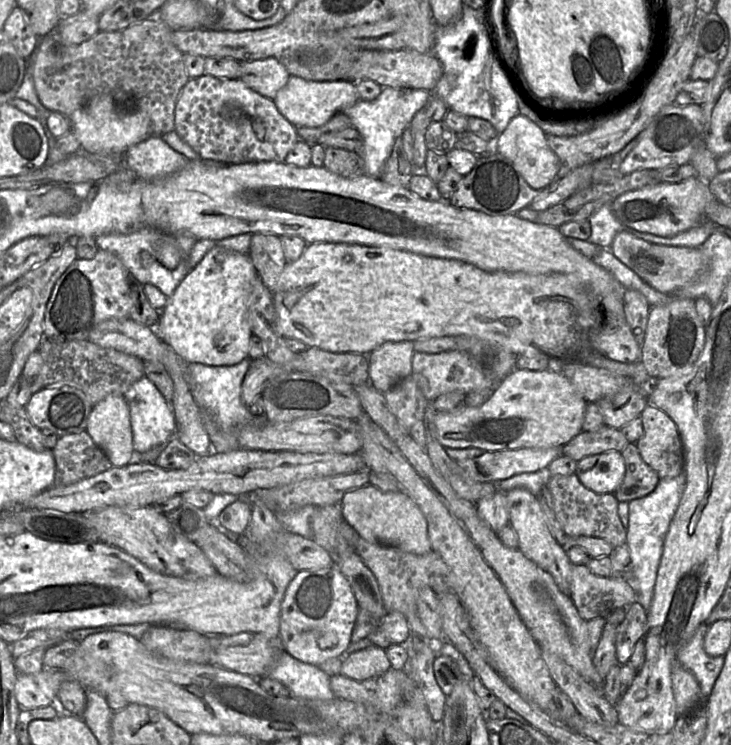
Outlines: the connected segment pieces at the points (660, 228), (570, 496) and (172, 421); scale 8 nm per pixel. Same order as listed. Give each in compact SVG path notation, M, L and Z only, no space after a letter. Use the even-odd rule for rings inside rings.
M698 177L678 183L658 183L628 191L616 197L610 207L614 216L625 226L638 232L671 237L704 221L706 205L715 199L707 182Z
M575 474L554 475L548 482L554 510L559 523L568 536L598 537L616 548L627 541L627 532L619 513L619 500L611 493L597 493L585 487Z
M146 376L133 383L124 394L130 411L130 421L133 435L133 448L136 453L144 453L152 448L165 445L171 438L177 437L177 424L172 403L168 402L156 385Z

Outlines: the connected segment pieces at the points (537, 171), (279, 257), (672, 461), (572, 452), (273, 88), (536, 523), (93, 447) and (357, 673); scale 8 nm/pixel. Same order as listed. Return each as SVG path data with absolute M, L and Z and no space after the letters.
M519 113L509 122L506 129L498 134L495 151L509 159L525 181L535 189L549 185L559 170L558 158L547 145L544 132Z
M268 233L251 234L248 254L258 276L273 294L279 276L289 262L285 258L280 237Z
M647 404L640 415L643 434L636 442L642 459L657 472L660 479L684 472L684 453L680 433L672 418Z
M603 425L593 431L581 431L561 448L561 454L579 461L585 456L607 451L622 451L629 442L620 429Z
M274 58L241 62L240 67L239 79L253 91L272 101L291 76Z
M522 488L505 492L509 524L518 537L518 549L531 561L547 571L554 578L559 589L570 595L571 566L567 550L553 537L546 522L545 515L536 495Z
M87 431L59 437L52 453L56 465L52 487L79 482L113 466Z
M372 644L346 655L340 673L355 680L383 674L392 668L386 649Z

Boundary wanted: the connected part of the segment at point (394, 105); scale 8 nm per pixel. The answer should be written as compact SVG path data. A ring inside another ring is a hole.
M384 87L377 99L359 100L343 111L350 119L352 127L362 137L363 147L358 154L363 159L366 175L380 178L395 141L402 135L403 130L410 128L416 113L430 100L431 95L425 89Z

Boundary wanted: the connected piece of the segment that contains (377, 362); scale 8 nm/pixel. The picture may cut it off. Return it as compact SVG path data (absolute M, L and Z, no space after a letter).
M388 341L369 355L369 382L383 395L396 383L410 375L413 341Z

